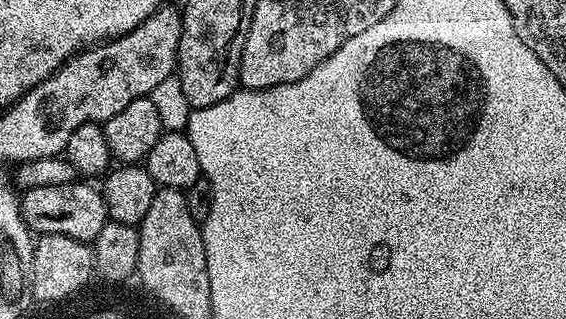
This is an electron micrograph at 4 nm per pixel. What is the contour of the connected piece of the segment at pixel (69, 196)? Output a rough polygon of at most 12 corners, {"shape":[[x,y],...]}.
{"shape":[[77,180],[23,191],[33,235],[93,243],[110,221],[104,195]]}

